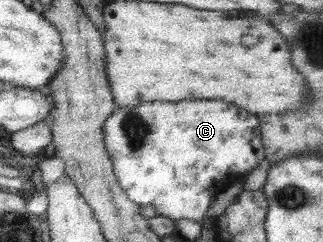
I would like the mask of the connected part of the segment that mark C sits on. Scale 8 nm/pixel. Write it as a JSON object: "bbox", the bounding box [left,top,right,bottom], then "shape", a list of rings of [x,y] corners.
{"bbox":[105,98,266,224],"shape":[[[192,98],[177,102],[171,101],[147,101],[136,107],[118,106],[114,113],[107,119],[105,123],[105,142],[108,154],[112,157],[115,173],[119,179],[120,186],[132,201],[138,205],[153,205],[157,215],[170,218],[174,223],[179,219],[188,219],[202,224],[206,218],[206,211],[212,205],[214,197],[222,191],[226,191],[238,179],[252,172],[254,169],[260,168],[266,162],[266,149],[263,144],[263,130],[261,129],[261,121],[259,116],[250,113],[248,110],[242,109],[239,105],[224,100],[205,100],[204,98]]]}

